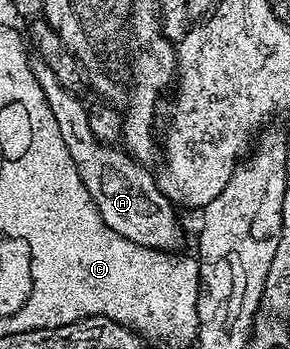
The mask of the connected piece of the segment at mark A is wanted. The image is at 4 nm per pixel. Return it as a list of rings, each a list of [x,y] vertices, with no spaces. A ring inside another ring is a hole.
[[[38,59],[33,62],[32,68],[48,99],[48,107],[52,107],[56,127],[60,127],[60,135],[64,135],[68,155],[72,155],[72,163],[76,163],[80,179],[84,187],[88,187],[88,195],[92,195],[92,203],[96,203],[96,211],[100,211],[100,219],[104,219],[104,223],[112,227],[116,235],[124,235],[124,239],[132,239],[132,243],[149,249],[177,250],[177,245],[182,241],[179,210],[160,191],[157,176],[153,172],[149,173],[146,170],[149,168],[130,156],[125,148],[98,140],[92,131],[90,109],[82,106],[81,99],[73,97],[62,86],[65,85],[63,78],[54,74],[50,64]]]

